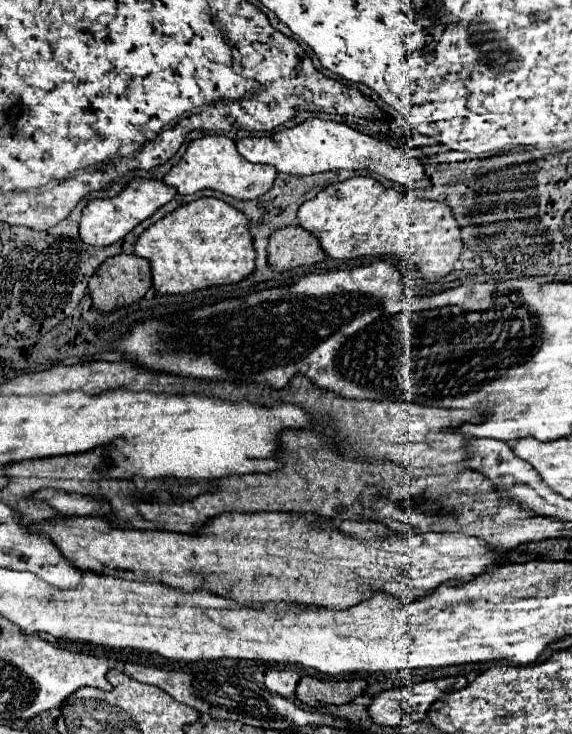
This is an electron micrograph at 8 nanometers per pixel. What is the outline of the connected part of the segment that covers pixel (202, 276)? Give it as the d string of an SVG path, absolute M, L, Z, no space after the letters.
M214 197L182 205L152 223L138 237L134 255L150 261L152 287L160 295L188 295L208 287L238 283L254 271L256 259L244 213Z

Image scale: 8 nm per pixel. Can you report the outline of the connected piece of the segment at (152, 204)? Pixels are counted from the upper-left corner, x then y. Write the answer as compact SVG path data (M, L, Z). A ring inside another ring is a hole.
M134 179L118 197L112 199L94 199L86 205L80 219L80 239L94 247L106 247L124 239L138 223L148 219L156 209L166 205L176 195L176 189L164 181L154 179Z

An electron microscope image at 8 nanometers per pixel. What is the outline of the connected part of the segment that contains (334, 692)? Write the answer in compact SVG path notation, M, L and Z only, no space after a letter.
M302 677L296 685L296 697L310 707L316 705L344 705L362 695L366 687L358 681L322 681L316 677Z

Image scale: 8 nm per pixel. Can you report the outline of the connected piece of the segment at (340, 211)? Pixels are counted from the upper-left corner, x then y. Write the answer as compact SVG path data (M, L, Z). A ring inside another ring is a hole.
M352 177L322 189L298 209L298 225L314 233L332 259L398 255L418 267L430 283L448 275L462 253L460 227L446 203L386 189L372 177Z

